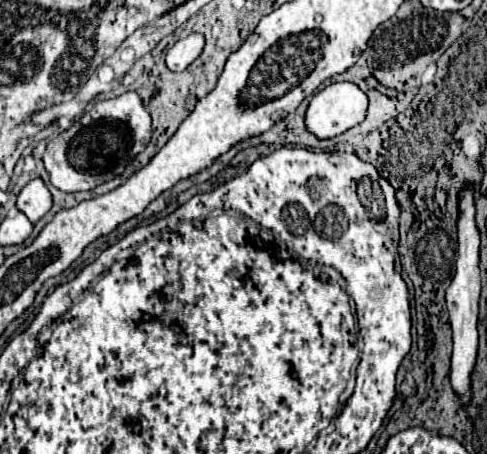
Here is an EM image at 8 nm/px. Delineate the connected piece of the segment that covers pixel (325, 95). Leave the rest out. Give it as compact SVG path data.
M335 82L313 96L313 100L309 102L307 114L305 114L305 126L319 140L327 140L327 138L335 138L335 136L351 130L359 122L363 122L365 114L367 114L367 94L363 90L359 90L359 86L353 82Z

